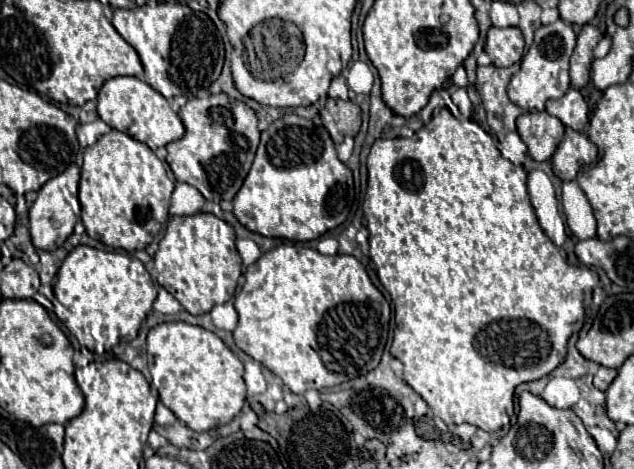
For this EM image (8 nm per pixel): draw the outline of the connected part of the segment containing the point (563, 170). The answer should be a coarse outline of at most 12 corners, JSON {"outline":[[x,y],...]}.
{"outline":[[565,127],[552,156],[554,174],[574,180],[598,156],[596,146]]}

